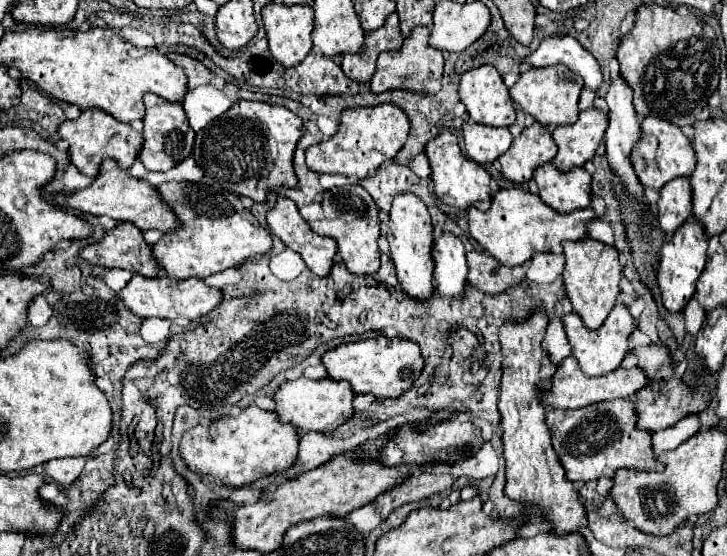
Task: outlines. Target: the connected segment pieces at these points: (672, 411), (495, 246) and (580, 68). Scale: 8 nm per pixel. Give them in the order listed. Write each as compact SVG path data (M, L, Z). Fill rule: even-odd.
M665 345L639 347L639 353L635 353L635 355L639 357L639 367L645 371L645 375L649 379L647 385L637 391L635 401L633 401L639 429L651 431L651 433L661 431L661 429L669 429L685 415L699 413L699 411L707 409L707 405L709 405L707 389L699 387L699 389L691 391L679 377L673 375L673 365L669 361L669 349ZM653 385L655 385L655 389L653 389Z
M513 187L513 189L499 189L497 193L493 193L491 207L487 211L469 207L467 219L471 237L485 251L489 251L499 263L515 267L529 261L537 253L561 253L563 241L583 239L587 233L587 223L595 219L595 211L589 207L561 215L553 211L549 205L545 205L539 195Z
M555 35L543 39L537 51L533 51L525 59L525 63L533 67L549 67L563 63L569 69L573 69L577 75L581 75L585 87L591 91L597 91L605 83L601 65L571 35Z

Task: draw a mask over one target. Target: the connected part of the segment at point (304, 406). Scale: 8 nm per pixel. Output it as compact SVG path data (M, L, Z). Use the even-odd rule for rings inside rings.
M301 377L279 385L279 389L275 391L275 405L277 405L275 411L281 423L289 423L297 427L301 433L309 433L309 431L329 433L353 415L353 405L351 405L353 397L355 393L347 381L333 381L329 377L321 381L309 381Z

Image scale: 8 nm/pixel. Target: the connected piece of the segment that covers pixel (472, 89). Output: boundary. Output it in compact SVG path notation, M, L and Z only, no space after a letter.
M481 65L461 75L461 101L473 121L493 127L511 127L517 119L513 99L493 65Z

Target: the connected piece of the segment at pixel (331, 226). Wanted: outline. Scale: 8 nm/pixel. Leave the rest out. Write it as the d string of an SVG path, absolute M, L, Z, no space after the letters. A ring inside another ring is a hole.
M361 185L333 187L321 193L321 207L325 219L309 221L309 227L319 235L327 235L337 241L337 253L353 275L375 273L379 269L379 209L371 195Z

